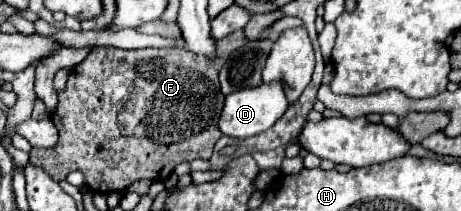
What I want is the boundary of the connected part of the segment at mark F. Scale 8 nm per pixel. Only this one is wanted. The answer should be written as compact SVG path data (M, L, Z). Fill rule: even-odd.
M236 30L228 36L218 40L216 42L216 58L200 58L198 54L192 54L190 50L186 48L142 48L142 50L118 50L118 48L92 48L90 56L80 62L78 66L74 66L70 70L70 76L68 76L68 82L66 82L66 88L62 90L62 94L58 94L58 106L56 106L56 112L52 114L52 122L54 126L58 128L58 142L54 148L32 148L30 152L30 160L32 164L40 166L42 170L46 170L56 182L64 180L70 172L74 170L80 170L84 176L86 176L86 186L92 190L92 192L100 192L100 194L110 194L110 192L122 192L124 188L128 188L132 182L136 180L142 180L142 178L148 178L152 182L164 182L172 172L174 168L180 164L180 162L188 162L188 160L194 160L194 158L202 158L202 160L210 160L212 156L212 150L214 150L214 144L218 142L218 138L222 136L220 128L218 128L218 118L222 114L222 106L224 106L224 94L220 92L220 82L218 82L218 72L222 68L222 64L226 62L226 58L231 56L232 52L240 46L244 46L244 32ZM112 76L124 76L124 80L128 80L128 84L136 84L136 96L134 94L126 94L120 102L118 98L108 98L106 96L106 90L104 90L104 84L110 82Z

